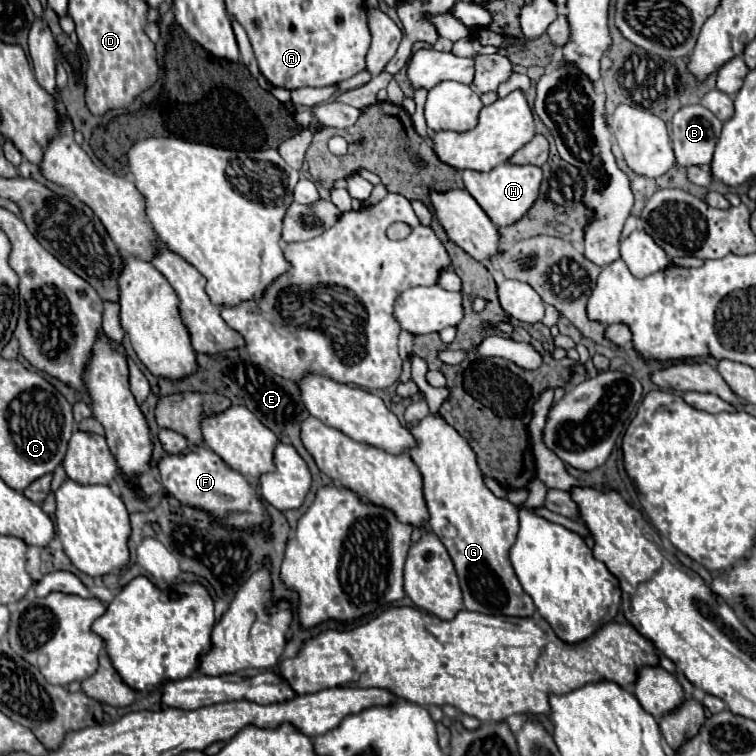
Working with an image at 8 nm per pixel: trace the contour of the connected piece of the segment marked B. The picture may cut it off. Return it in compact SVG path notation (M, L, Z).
M703 105L679 109L673 117L673 151L683 167L707 165L721 133L721 121Z

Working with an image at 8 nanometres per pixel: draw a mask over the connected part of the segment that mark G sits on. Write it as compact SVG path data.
M429 413L407 429L415 437L409 457L419 467L423 477L429 527L433 533L437 533L453 559L465 609L487 615L531 617L535 613L535 605L533 599L521 589L521 583L511 567L509 547L513 545L519 529L519 511L541 509L545 505L547 487L541 485L541 481L531 483L525 505L517 507L489 491L473 447L439 413Z

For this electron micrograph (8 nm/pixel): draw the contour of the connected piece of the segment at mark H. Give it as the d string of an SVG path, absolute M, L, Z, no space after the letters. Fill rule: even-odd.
M501 163L497 169L489 173L479 173L479 171L463 171L463 183L465 189L471 193L471 197L479 203L479 207L487 213L487 217L497 225L505 227L515 221L519 221L529 207L535 203L537 193L539 193L539 183L541 183L541 169L535 165L513 165L513 163Z

